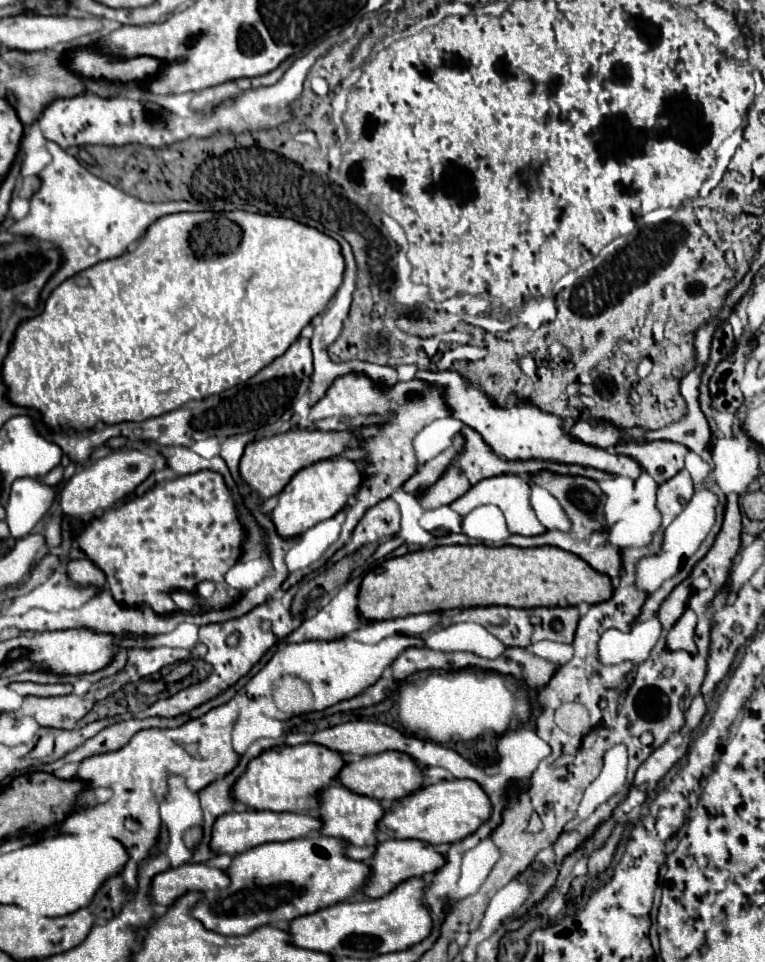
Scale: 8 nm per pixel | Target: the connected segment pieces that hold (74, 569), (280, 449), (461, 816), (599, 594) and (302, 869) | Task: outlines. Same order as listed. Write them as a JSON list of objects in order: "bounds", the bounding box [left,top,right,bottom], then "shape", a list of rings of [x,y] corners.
[{"bounds":[66,558,106,588],"shape":[[[88,558],[66,560],[66,568],[68,568],[68,578],[74,584],[92,584],[102,588],[106,582],[104,572],[100,572],[100,568],[96,568],[96,564],[92,564]]]},{"bounds":[240,428,352,498],"shape":[[[294,428],[284,434],[250,442],[240,460],[240,476],[260,498],[276,496],[278,492],[282,492],[282,488],[290,482],[290,478],[298,470],[344,452],[350,446],[350,438],[352,432],[320,432],[320,430]]]},{"bounds":[378,780,490,844],"shape":[[[444,780],[418,788],[398,800],[378,820],[378,832],[386,838],[414,838],[428,844],[452,844],[472,834],[490,816],[490,800],[472,780]]]},{"bounds":[358,544,612,620],"shape":[[[466,544],[466,546],[436,546],[430,550],[408,552],[398,558],[384,560],[380,566],[370,570],[362,580],[358,594],[358,608],[364,620],[392,620],[410,614],[424,612],[444,612],[452,608],[470,608],[470,606],[512,606],[512,608],[536,608],[536,606],[578,606],[582,602],[598,604],[608,600],[612,594],[612,582],[608,576],[592,570],[576,554],[554,548],[516,548],[516,546],[484,546],[484,544]]]},{"bounds":[192,834,370,936],"shape":[[[310,834],[310,838],[270,842],[246,850],[232,860],[226,874],[230,876],[230,886],[202,894],[192,906],[192,916],[212,932],[242,936],[264,924],[288,922],[358,894],[370,876],[370,868],[362,862],[348,860],[342,840]]]}]

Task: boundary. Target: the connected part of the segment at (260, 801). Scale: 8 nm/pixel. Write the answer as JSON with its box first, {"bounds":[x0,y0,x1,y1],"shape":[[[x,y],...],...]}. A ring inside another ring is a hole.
{"bounds":[232,744,344,812],"shape":[[[298,744],[298,746],[276,746],[264,750],[258,758],[252,758],[242,776],[232,786],[232,800],[246,804],[252,810],[272,812],[306,812],[316,810],[316,792],[328,786],[340,768],[344,766],[338,752],[332,752],[320,744]]]}

